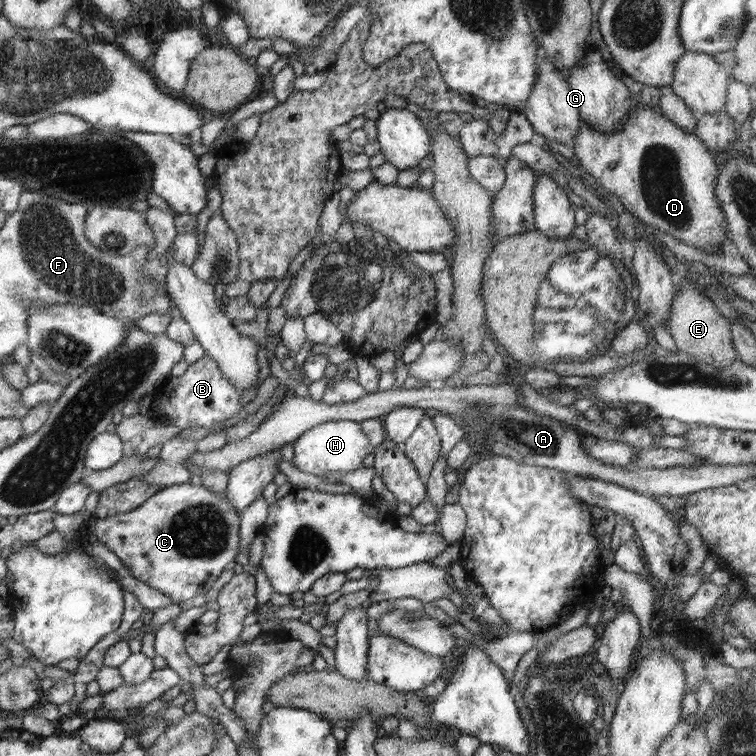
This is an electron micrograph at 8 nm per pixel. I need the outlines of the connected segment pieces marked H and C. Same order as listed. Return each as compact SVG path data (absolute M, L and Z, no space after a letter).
M351 420L323 422L308 429L293 443L293 465L302 472L323 477L358 470L363 467L364 458L373 452L373 446L361 429L361 423Z
M191 482L176 483L158 490L136 510L96 518L94 534L100 544L118 556L134 578L164 593L172 599L172 603L181 604L198 594L206 595L224 566L235 560L239 550L239 520L240 512L227 490L225 494L217 494L204 486L192 485Z

